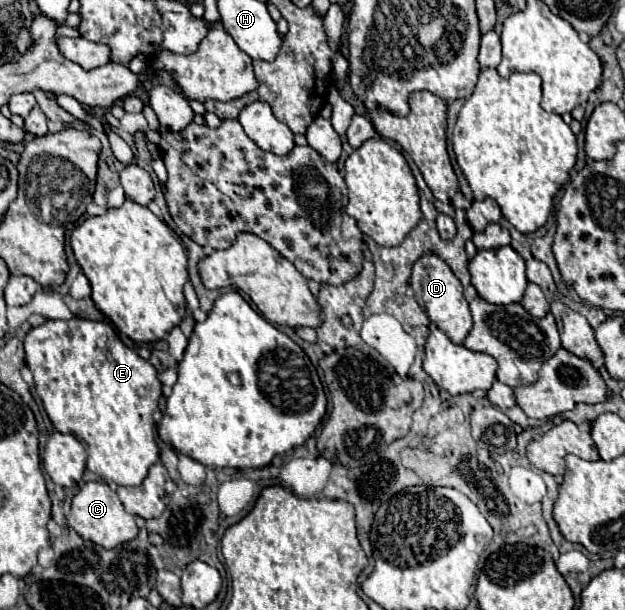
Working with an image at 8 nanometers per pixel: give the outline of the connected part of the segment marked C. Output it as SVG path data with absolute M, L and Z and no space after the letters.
M86 482L72 500L72 510L68 514L68 526L74 528L84 540L112 550L114 546L134 540L138 536L138 526L134 516L128 514L118 498L118 494L106 482Z

